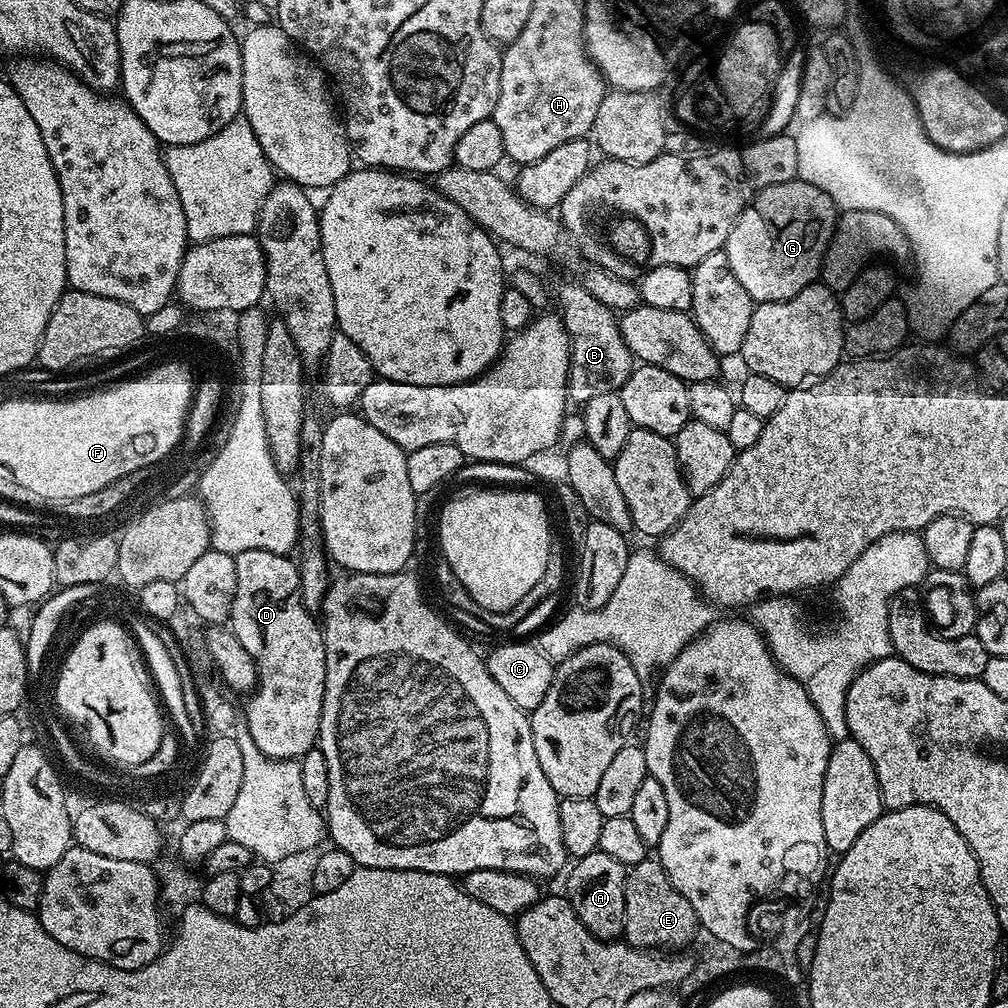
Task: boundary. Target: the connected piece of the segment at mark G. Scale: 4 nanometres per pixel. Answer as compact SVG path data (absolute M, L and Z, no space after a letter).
M802 179L772 184L768 188L762 188L752 197L751 204L734 222L734 230L730 230L730 238L724 243L723 252L726 258L730 258L730 270L738 282L746 289L746 294L756 304L766 302L778 302L794 298L806 286L817 283L824 267L824 253L828 250L828 243L832 240L832 234L836 230L838 209L818 186L807 184Z

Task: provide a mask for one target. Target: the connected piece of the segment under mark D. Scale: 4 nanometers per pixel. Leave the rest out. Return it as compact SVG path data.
M242 550L235 553L236 569L238 570L238 590L234 594L234 606L232 607L232 615L230 617L230 627L232 633L238 638L238 642L242 642L242 646L246 646L246 654L250 654L250 658L254 658L256 663L256 674L258 677L258 685L255 690L247 697L248 708L243 709L244 717L248 723L250 736L254 738L254 746L262 754L268 756L272 760L297 760L301 756L308 753L311 748L317 747L320 739L320 719L322 718L322 702L324 701L324 691L326 690L326 646L324 645L324 633L321 625L318 623L317 617L309 612L303 604L302 594L300 593L300 576L297 568L297 561L288 556L279 556L270 550Z

